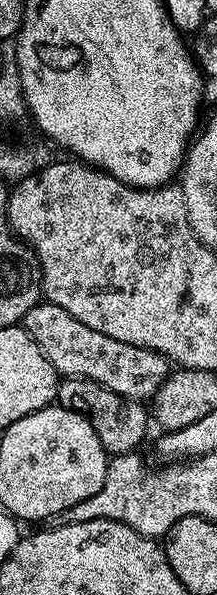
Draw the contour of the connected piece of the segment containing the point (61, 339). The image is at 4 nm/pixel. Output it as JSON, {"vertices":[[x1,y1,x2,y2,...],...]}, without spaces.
{"vertices":[[39,301,27,309,23,326,35,345,39,345,43,357,51,361,58,376,90,379,128,399,152,400,163,381,171,374,169,360,159,353,115,341,115,337,107,337,107,333,95,333,95,329,83,325,83,321,75,321,67,309,59,309,59,305,48,301]]}

